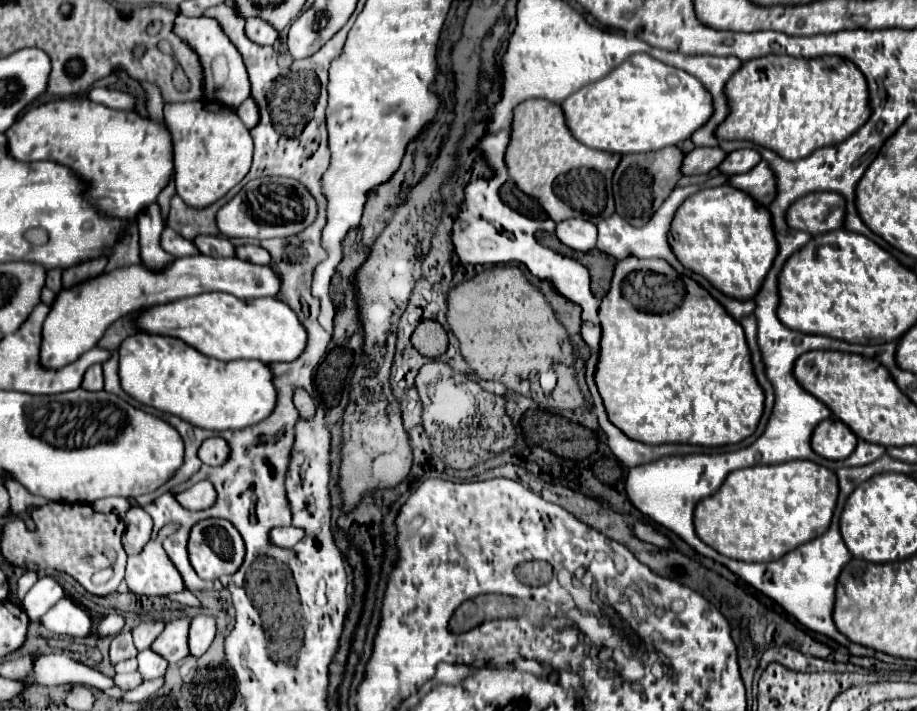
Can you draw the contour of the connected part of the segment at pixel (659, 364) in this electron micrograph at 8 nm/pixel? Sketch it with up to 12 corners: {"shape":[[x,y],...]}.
{"shape":[[620,260],[596,384],[632,440],[724,446],[764,390],[744,328]]}

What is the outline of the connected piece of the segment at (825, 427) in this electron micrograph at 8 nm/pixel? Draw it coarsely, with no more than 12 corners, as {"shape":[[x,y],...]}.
{"shape":[[838,418],[822,420],[812,450],[844,460],[856,450],[856,434]]}

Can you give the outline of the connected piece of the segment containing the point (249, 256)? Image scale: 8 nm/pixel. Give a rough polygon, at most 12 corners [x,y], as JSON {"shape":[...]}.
{"shape":[[256,244],[236,248],[236,256],[254,264],[270,264],[270,252]]}

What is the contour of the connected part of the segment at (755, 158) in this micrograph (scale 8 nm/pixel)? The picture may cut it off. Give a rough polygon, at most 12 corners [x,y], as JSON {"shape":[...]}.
{"shape":[[752,148],[730,152],[720,164],[724,174],[750,172],[762,156]]}

